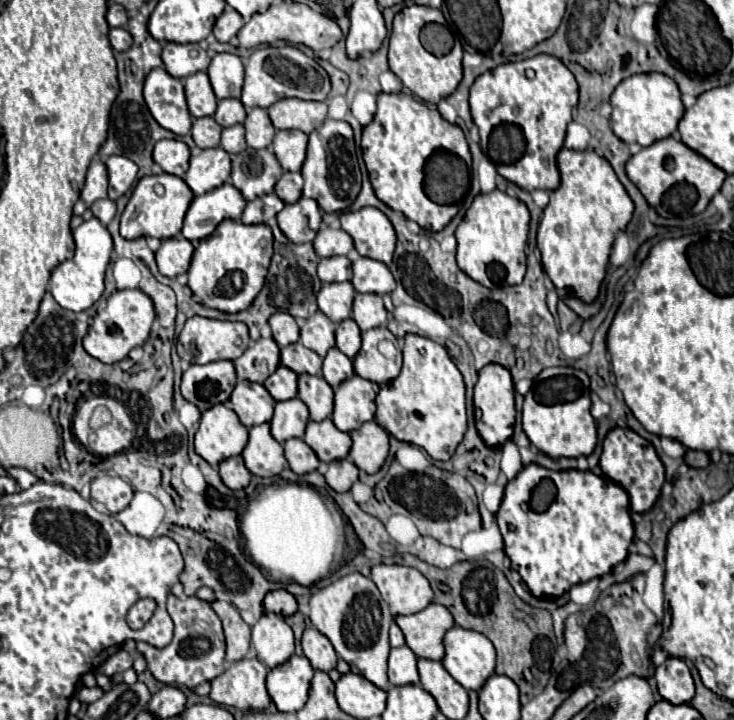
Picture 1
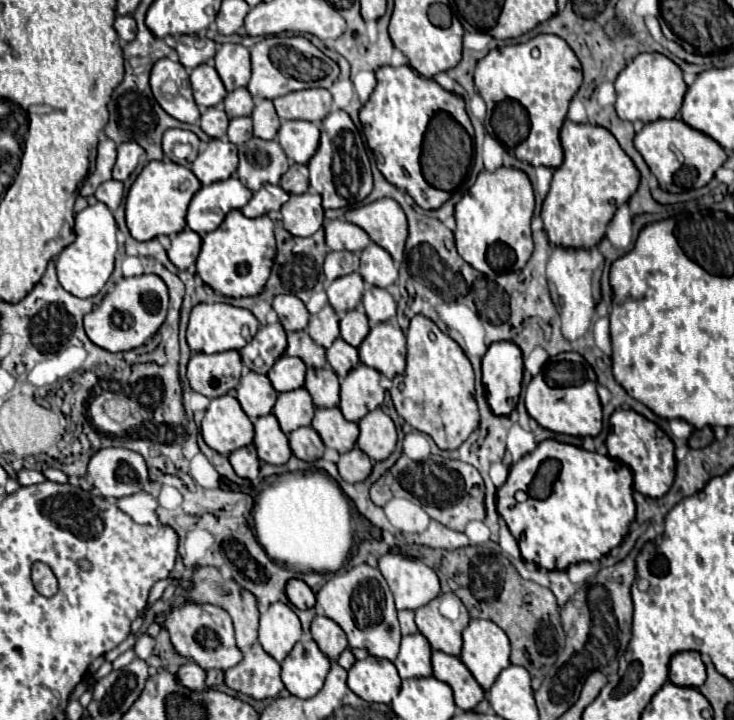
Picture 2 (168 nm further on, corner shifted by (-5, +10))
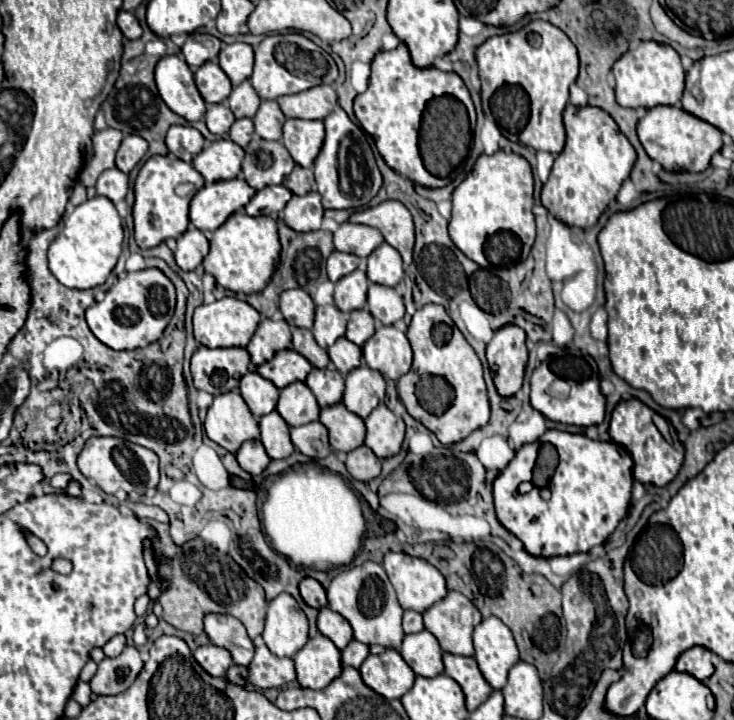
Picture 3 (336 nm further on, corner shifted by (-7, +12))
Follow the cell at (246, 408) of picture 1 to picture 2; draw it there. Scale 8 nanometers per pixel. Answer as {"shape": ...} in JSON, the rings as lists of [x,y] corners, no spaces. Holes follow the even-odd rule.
{"shape":[[[244,372],[242,384],[238,384],[238,388],[236,388],[236,398],[238,398],[242,410],[250,418],[258,418],[258,416],[270,414],[276,398],[278,398],[278,392],[270,384],[268,376]]]}

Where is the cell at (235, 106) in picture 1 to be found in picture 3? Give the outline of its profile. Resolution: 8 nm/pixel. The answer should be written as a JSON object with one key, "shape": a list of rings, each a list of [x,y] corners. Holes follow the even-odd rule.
{"shape":[[[244,80],[240,86],[234,86],[228,96],[228,108],[234,112],[236,118],[252,118],[260,106],[260,96],[256,94],[254,86]]]}

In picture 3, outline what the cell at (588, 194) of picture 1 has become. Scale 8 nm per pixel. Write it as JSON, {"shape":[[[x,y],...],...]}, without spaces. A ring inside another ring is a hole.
{"shape":[[[568,104],[566,110],[564,110],[564,126],[566,126],[566,146],[556,156],[550,178],[542,188],[542,206],[558,222],[562,222],[566,226],[576,226],[576,228],[586,230],[586,228],[592,228],[598,222],[602,212],[616,198],[620,186],[630,178],[630,172],[634,168],[634,162],[636,162],[636,152],[634,152],[632,144],[626,140],[626,136],[618,130],[612,116],[604,110],[600,110],[600,108],[594,108],[594,106],[576,108],[576,106]]]}

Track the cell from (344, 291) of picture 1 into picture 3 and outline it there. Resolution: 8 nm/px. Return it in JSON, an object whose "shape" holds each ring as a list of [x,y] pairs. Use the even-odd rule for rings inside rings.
{"shape":[[[362,270],[350,272],[348,276],[340,278],[334,288],[334,302],[342,312],[358,310],[366,304],[366,290],[368,290],[368,278]]]}

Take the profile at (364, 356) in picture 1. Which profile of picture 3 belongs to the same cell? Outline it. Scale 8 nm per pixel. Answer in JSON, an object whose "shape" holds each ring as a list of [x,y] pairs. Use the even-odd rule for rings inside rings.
{"shape":[[[380,326],[374,336],[362,346],[364,360],[384,378],[398,380],[410,370],[412,348],[404,332],[394,326]]]}

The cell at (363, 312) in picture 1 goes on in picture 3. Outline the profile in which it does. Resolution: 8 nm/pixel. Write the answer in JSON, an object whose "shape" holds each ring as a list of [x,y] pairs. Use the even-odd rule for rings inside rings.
{"shape":[[[370,284],[368,288],[368,310],[382,324],[394,324],[404,316],[402,298],[394,292],[394,288]]]}

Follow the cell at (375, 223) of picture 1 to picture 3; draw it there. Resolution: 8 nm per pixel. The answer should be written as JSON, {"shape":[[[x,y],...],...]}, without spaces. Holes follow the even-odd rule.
{"shape":[[[386,200],[374,208],[366,208],[354,212],[350,222],[374,226],[382,232],[384,240],[396,248],[404,260],[404,264],[412,264],[412,248],[414,248],[414,224],[408,208],[398,200]]]}

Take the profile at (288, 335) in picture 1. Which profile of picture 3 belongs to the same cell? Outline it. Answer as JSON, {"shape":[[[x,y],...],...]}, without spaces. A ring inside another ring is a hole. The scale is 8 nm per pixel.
{"shape":[[[288,290],[280,294],[280,312],[290,326],[312,328],[314,322],[314,302],[304,290]]]}

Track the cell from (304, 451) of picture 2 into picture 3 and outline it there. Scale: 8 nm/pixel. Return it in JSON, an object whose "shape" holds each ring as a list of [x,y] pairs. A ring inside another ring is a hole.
{"shape":[[[310,422],[304,426],[290,428],[290,436],[292,436],[294,448],[314,460],[326,458],[330,454],[328,432],[320,422]]]}

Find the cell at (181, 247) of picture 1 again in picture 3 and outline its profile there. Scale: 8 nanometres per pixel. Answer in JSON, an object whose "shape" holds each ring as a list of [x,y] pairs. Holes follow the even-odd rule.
{"shape":[[[188,226],[188,230],[178,238],[178,248],[174,252],[176,264],[182,270],[194,270],[204,256],[208,254],[208,240],[206,236],[196,228],[196,226]]]}

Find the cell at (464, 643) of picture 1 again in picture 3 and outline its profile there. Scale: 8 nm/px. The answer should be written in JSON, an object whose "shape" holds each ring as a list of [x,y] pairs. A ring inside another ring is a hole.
{"shape":[[[484,618],[474,628],[474,658],[486,682],[494,690],[502,690],[508,670],[518,662],[518,648],[500,618]]]}

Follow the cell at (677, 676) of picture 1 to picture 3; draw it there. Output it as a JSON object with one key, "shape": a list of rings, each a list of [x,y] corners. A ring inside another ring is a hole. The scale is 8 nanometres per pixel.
{"shape":[[[694,646],[690,650],[686,650],[678,662],[676,662],[676,672],[688,672],[690,676],[694,676],[696,680],[706,680],[712,676],[714,666],[710,662],[712,652],[702,648],[702,646]]]}

